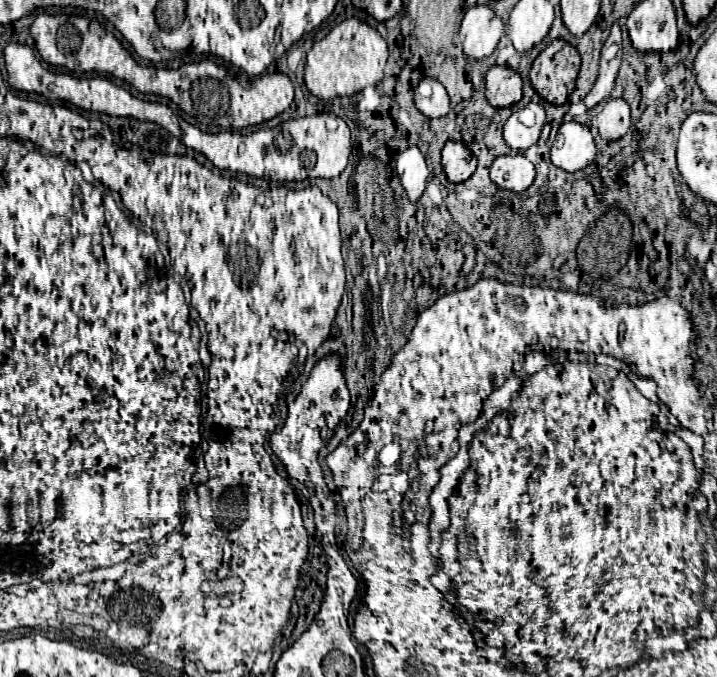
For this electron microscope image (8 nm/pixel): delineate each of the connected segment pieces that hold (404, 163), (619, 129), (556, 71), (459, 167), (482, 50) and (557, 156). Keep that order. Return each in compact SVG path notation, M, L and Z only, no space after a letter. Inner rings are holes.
M409 145L399 157L397 157L397 175L407 191L411 201L417 201L425 189L429 171L425 165L425 157L421 155L417 145Z
M609 99L603 111L595 117L595 125L603 139L607 141L621 139L631 127L629 105L623 99Z
M555 39L543 49L531 67L531 85L541 99L563 105L575 89L579 73L579 53L563 39Z
M447 141L443 147L443 169L451 183L467 181L477 167L475 155L457 141Z
M475 5L463 17L459 39L469 59L485 59L495 51L503 33L505 25L501 17L487 5Z
M577 121L563 123L551 145L551 161L563 171L579 171L597 155L593 135L587 125Z

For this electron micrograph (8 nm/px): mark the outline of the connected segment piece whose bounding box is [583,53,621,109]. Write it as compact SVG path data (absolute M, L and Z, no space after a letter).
M619 53L613 59L609 59L609 61L601 59L597 81L595 81L593 89L589 91L589 95L583 99L589 109L595 107L599 101L609 97L609 93L613 89L613 83L615 83L615 77L617 77L617 71L619 71L619 65L621 65L621 55Z

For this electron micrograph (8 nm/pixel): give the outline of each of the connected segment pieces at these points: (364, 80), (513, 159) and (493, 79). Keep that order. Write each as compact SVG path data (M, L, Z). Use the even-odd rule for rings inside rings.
M357 17L341 21L327 37L315 41L307 53L305 85L319 99L333 99L341 95L355 95L367 85L377 85L383 79L383 67L387 63L387 43L377 29L359 21Z
M501 155L491 163L491 181L499 189L523 193L535 179L535 167L533 163L521 155Z
M493 65L487 71L485 85L487 85L485 97L497 109L511 107L521 101L521 85L523 85L521 75L507 65Z

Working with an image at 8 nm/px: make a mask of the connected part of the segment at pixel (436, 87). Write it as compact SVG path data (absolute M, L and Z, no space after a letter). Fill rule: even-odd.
M425 77L415 89L415 107L425 117L443 117L449 113L449 95L445 87L431 77Z

